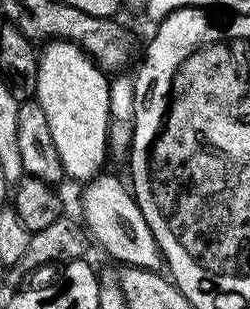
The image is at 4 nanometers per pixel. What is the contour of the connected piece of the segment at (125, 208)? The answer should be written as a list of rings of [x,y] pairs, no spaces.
[[[108,173],[94,176],[81,195],[82,222],[90,235],[105,249],[106,253],[115,260],[123,262],[124,266],[140,267],[143,270],[160,270],[162,268],[162,255],[156,245],[148,223],[143,220],[139,204],[134,194],[123,182]]]

